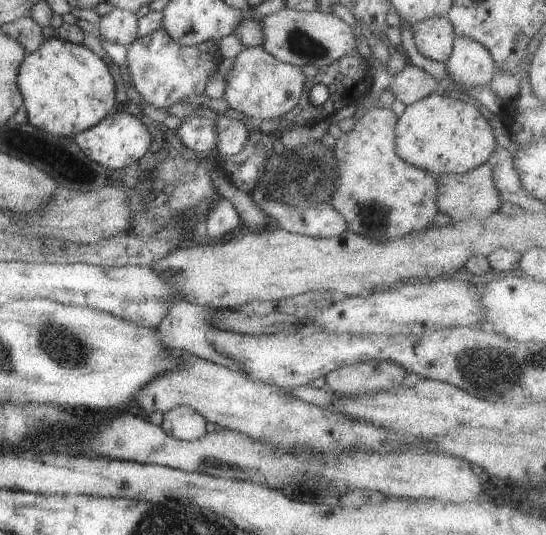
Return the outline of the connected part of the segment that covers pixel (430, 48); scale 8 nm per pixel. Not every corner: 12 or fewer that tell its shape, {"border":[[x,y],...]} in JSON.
{"border":[[446,17],[411,25],[427,59],[447,63],[454,48]]}

